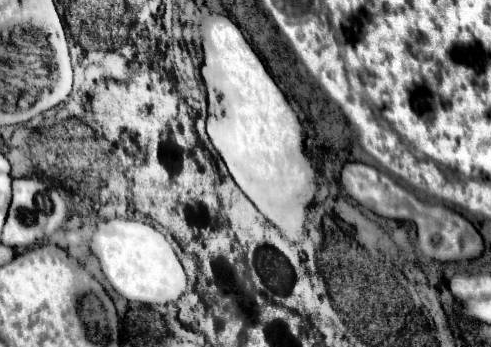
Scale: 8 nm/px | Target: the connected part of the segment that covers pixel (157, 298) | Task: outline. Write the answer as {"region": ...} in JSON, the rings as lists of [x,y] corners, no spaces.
{"region":[[[111,218],[97,226],[91,252],[99,258],[101,270],[107,276],[109,284],[129,302],[139,304],[169,304],[179,300],[187,292],[187,274],[171,248],[169,240],[155,226],[137,222]]]}

